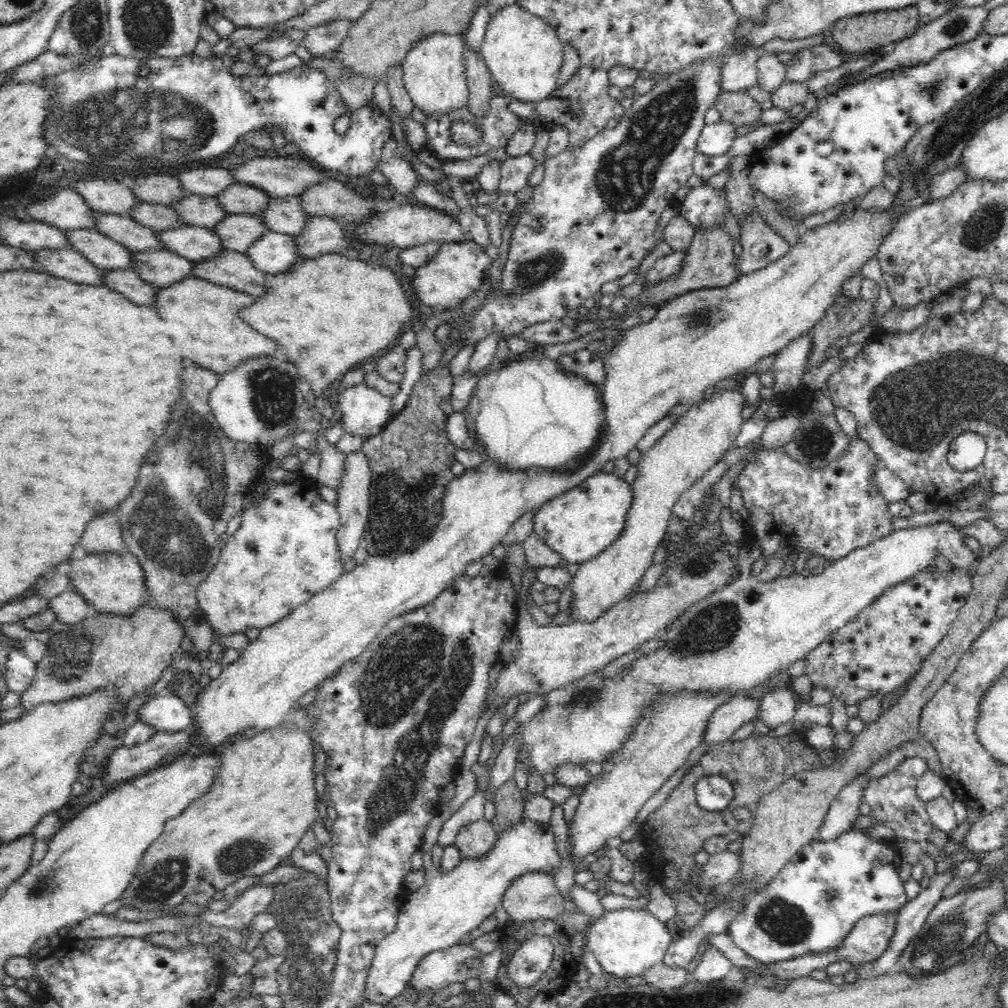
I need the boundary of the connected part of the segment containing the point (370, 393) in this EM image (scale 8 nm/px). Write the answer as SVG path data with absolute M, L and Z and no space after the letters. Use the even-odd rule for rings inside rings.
M362 383L341 388L333 403L344 432L366 440L382 431L392 418L391 399Z

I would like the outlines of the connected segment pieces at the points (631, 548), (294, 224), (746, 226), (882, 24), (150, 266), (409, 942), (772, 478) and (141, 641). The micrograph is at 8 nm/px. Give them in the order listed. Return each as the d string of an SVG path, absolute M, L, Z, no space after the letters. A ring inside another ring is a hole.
M724 389L710 393L706 400L699 405L688 409L676 424L662 436L652 448L644 451L637 463L636 480L631 485L633 502L626 524L620 536L605 548L598 556L579 564L579 569L573 575L571 582L572 600L570 601L570 618L576 623L590 623L596 621L604 612L614 604L628 598L640 584L646 570L651 566L654 550L665 538L668 520L673 513L673 506L678 497L698 480L706 476L708 469L712 468L729 450L729 446L736 440L740 428L746 419L742 415L742 406L746 399L741 389Z
M300 196L272 198L268 207L260 214L270 231L295 237L302 232L310 215L304 213Z
M756 206L749 220L740 224L740 241L743 252L740 258L737 258L737 268L741 273L739 276L761 270L780 260L791 247L784 238L764 223Z
M910 5L894 11L876 11L838 20L831 27L833 39L846 54L866 54L866 50L889 49L897 41L912 36L919 26L922 16L916 5Z
M170 250L132 254L132 268L145 282L159 289L193 277L194 262Z
M500 660L490 670L490 686L485 699L485 709L476 724L476 732L458 764L459 768L454 778L454 796L447 804L439 806L438 814L428 822L424 831L423 842L420 846L423 852L423 868L427 871L424 885L416 892L410 892L407 899L403 901L394 930L385 936L375 948L375 955L364 989L366 1002L383 1005L394 1000L396 996L400 996L406 990L422 956L454 946L469 932L478 929L482 921L502 904L504 892L514 878L532 871L551 874L560 866L561 858L556 851L554 835L548 829L549 825L540 824L525 817L518 820L516 824L512 824L506 832L502 832L490 848L490 852L480 856L478 860L464 858L450 872L442 872L431 859L432 846L438 841L443 824L469 798L474 796L477 790L471 767L478 762L483 734L489 719L494 715L494 708L491 706L497 697L495 684L505 666L506 661Z
M859 436L851 438L848 450L844 456L840 456L836 462L828 464L826 468L810 468L794 460L783 448L764 450L756 456L756 460L746 463L739 474L738 485L746 509L750 511L752 518L758 518L758 553L762 554L767 565L758 574L760 582L768 582L776 578L782 572L788 556L803 549L809 549L813 555L819 555L823 560L837 561L844 558L857 548L868 546L876 539L888 536L892 531L892 519L894 516L888 510L888 500L881 495L878 485L871 479L872 473L879 465L876 455L869 444Z
M145 604L131 616L99 614L96 618L88 616L79 624L72 625L67 632L56 634L48 644L46 656L37 663L36 674L32 684L22 693L21 706L24 712L32 711L37 706L46 703L58 703L65 700L54 700L56 696L64 696L70 692L68 698L94 695L96 692L112 687L118 691L119 702L128 702L134 695L150 689L168 669L174 660L174 654L180 651L182 638L185 637L184 627L178 617L170 610L162 610L156 606L151 608Z

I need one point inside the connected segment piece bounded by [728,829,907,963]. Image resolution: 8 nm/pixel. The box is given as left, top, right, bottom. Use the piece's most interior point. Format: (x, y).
(811, 905)

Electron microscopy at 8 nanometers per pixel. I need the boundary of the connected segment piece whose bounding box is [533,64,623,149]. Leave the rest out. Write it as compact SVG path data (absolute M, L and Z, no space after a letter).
M582 64L567 83L558 85L548 98L533 103L535 114L539 116L542 127L547 131L556 131L558 128L568 129L568 148L581 148L606 128L610 118L623 112L619 102L608 95L610 84L608 71Z

